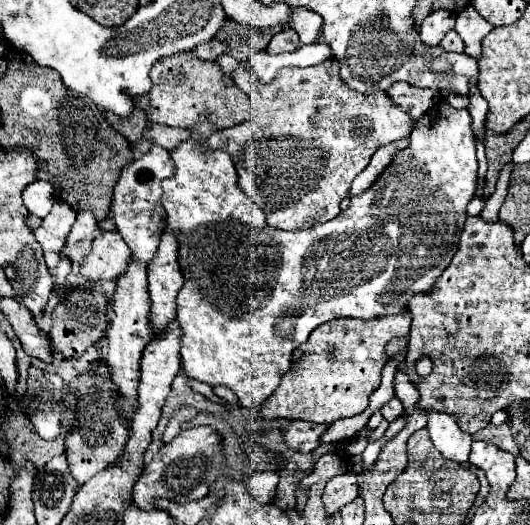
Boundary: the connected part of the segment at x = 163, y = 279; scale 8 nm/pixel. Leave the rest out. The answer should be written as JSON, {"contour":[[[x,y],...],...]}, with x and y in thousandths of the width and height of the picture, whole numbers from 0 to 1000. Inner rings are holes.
{"contour":[[[309,436],[294,490],[279,509],[279,554],[283,554],[283,611],[291,634],[313,627],[317,611],[332,604],[332,562],[347,543],[347,528],[336,505],[336,444]]]}

